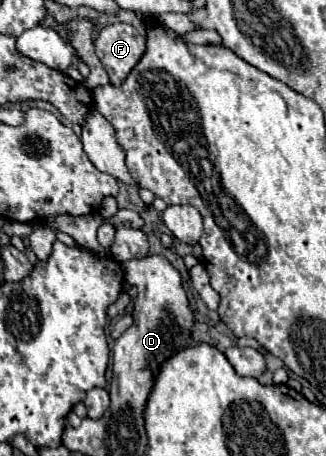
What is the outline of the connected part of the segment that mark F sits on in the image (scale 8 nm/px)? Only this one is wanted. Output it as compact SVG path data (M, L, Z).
M113 23L99 31L95 51L99 61L109 73L111 83L117 87L125 81L129 71L141 61L147 49L147 39L127 23Z

